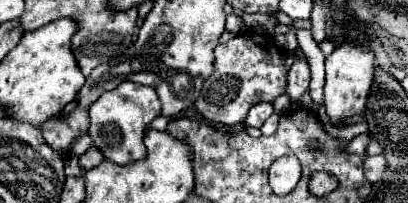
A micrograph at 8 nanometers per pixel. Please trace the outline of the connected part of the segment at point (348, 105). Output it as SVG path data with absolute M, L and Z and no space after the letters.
M343 41L327 59L325 59L325 107L333 123L339 123L345 117L357 115L365 109L373 79L375 79L375 55L369 49L363 49L355 43Z

